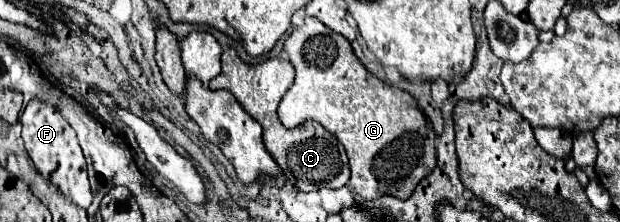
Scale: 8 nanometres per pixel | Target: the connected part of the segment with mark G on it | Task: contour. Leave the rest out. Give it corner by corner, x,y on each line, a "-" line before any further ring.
307,17
305,23
289,35
285,41
285,55
293,63
297,75
291,89
285,93
285,97
279,103
279,119
287,129
299,127
305,119
319,121
329,133
333,133
345,147
351,167
351,187
353,191
371,201
379,199
381,195
393,195
397,199
409,199
413,195
417,183
433,171
437,165
437,151
435,151
435,133
431,127
431,121
427,115
419,109
413,95
407,91
401,91
399,87
387,85
381,79
377,79
373,73
367,71
367,67
355,57
351,43
325,27
319,19

